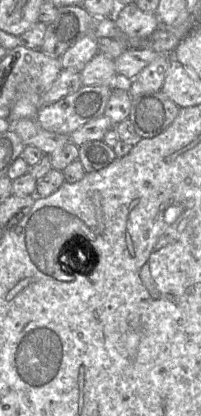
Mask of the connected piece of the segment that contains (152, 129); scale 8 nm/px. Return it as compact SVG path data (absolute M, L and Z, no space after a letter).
M161 90L131 96L129 119L141 138L153 138L175 120L180 107Z

